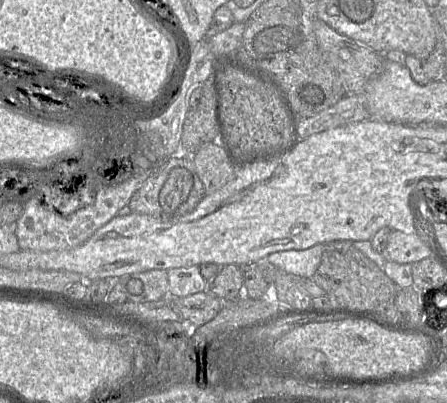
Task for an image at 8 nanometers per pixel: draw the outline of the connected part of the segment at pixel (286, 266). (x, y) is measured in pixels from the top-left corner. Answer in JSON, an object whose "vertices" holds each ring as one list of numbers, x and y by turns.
{"vertices":[[316,244,305,250,275,252,266,257,278,270,305,278,312,278,316,272,326,244]]}

